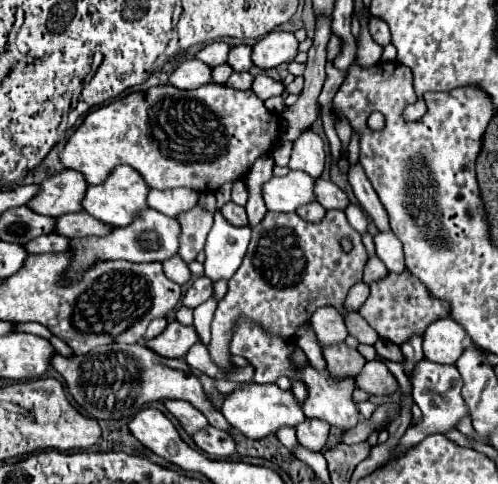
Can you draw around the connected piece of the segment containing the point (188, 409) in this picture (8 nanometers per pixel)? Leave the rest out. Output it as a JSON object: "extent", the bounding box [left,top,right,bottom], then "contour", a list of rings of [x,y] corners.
{"extent":[163,401,209,435],"contour":[[[163,401],[163,403],[165,403],[165,407],[169,409],[169,413],[173,413],[173,415],[179,419],[181,427],[183,427],[189,435],[195,435],[197,431],[209,427],[207,417],[205,417],[201,411],[197,411],[189,401]]]}

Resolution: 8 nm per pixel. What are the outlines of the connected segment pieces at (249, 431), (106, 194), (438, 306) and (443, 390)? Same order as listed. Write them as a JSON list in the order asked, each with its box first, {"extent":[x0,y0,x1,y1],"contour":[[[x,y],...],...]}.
[{"extent":[221,383,307,439],"contour":[[[247,383],[243,389],[237,389],[231,395],[227,395],[221,413],[225,415],[231,427],[241,431],[249,439],[263,439],[267,435],[275,435],[281,427],[297,427],[307,419],[293,391],[279,389],[275,383],[265,383],[265,385]]]},{"extent":[83,165,149,227],"contour":[[[121,165],[109,175],[109,179],[103,185],[87,189],[87,195],[83,199],[83,209],[103,223],[109,223],[115,227],[127,227],[139,217],[141,211],[149,209],[147,195],[149,195],[149,185],[145,183],[145,179],[141,179],[141,173],[137,173],[129,165]]]},{"extent":[359,269,449,345],"contour":[[[407,269],[401,275],[389,273],[385,279],[371,283],[371,293],[363,307],[359,309],[359,315],[379,333],[381,339],[389,339],[397,345],[401,345],[409,335],[423,333],[425,327],[441,317],[449,317],[449,307],[443,301],[433,299],[427,289],[415,279]]]},{"extent":[391,359,469,455],"contour":[[[421,359],[415,365],[415,369],[411,371],[411,381],[413,381],[413,399],[419,405],[419,409],[423,411],[423,419],[407,429],[407,433],[401,437],[397,449],[391,455],[399,455],[399,453],[407,451],[409,447],[417,445],[419,441],[423,441],[429,435],[457,429],[459,421],[469,415],[469,407],[461,395],[463,379],[455,365],[441,365],[441,363],[433,363],[429,359]]]}]

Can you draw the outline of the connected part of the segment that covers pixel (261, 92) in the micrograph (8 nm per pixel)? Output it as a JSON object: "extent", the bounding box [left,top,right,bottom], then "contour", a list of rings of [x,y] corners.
{"extent":[251,75,285,101],"contour":[[[257,75],[257,77],[253,79],[251,89],[253,89],[255,95],[257,95],[259,99],[263,99],[263,101],[269,99],[269,97],[277,97],[277,95],[281,95],[281,93],[285,91],[283,83],[275,81],[275,79],[267,77],[267,75]]]}

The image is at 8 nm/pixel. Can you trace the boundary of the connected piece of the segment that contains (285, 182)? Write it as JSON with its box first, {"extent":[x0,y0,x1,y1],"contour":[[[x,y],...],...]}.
{"extent":[263,171,315,213],"contour":[[[289,171],[285,177],[271,177],[263,185],[263,199],[269,211],[291,213],[315,201],[315,179],[305,171]]]}

